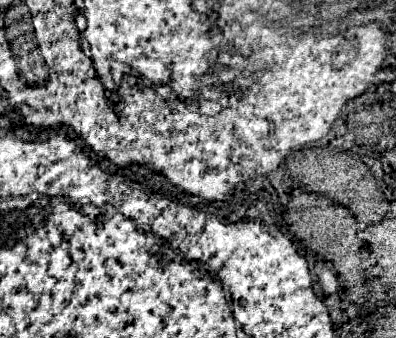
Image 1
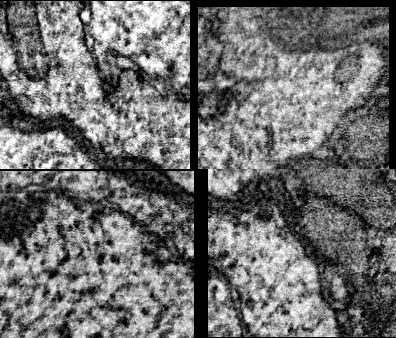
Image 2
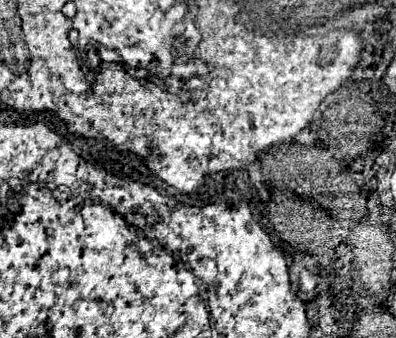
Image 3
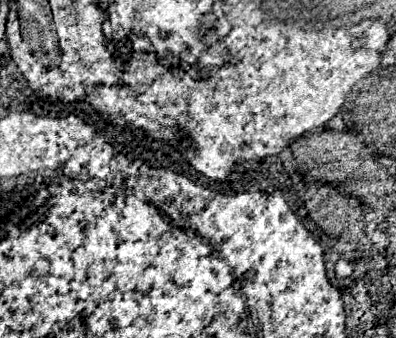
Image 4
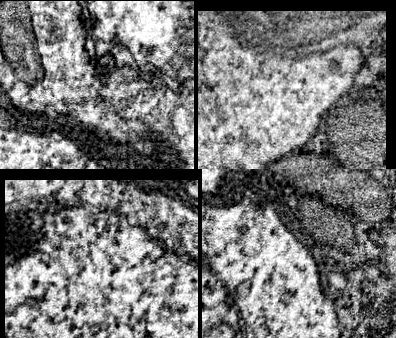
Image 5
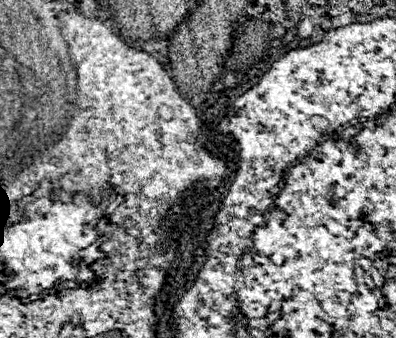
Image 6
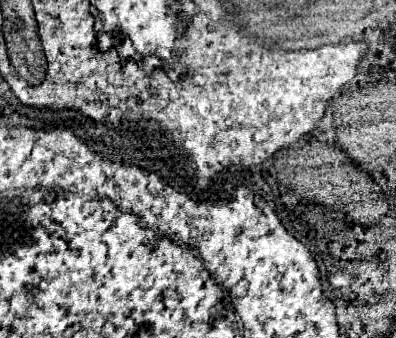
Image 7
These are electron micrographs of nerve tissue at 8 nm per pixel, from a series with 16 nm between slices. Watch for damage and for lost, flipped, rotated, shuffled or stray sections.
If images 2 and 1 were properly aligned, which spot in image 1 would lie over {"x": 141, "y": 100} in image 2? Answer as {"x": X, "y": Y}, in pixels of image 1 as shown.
{"x": 142, "y": 102}

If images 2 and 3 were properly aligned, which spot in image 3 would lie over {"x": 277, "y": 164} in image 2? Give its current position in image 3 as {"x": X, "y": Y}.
{"x": 259, "y": 150}

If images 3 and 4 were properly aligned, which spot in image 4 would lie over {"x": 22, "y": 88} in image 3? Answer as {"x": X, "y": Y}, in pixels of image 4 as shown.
{"x": 53, "y": 82}

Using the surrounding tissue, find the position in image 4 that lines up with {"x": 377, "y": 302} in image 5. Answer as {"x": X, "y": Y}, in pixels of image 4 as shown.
{"x": 384, "y": 290}

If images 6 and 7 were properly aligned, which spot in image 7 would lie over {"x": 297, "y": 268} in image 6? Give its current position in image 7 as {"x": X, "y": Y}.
{"x": 97, "y": 256}

